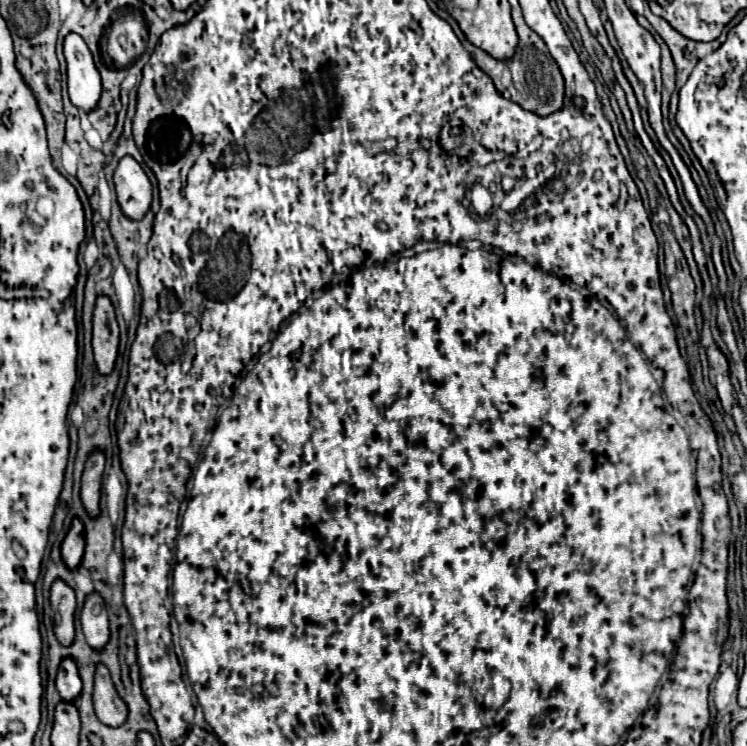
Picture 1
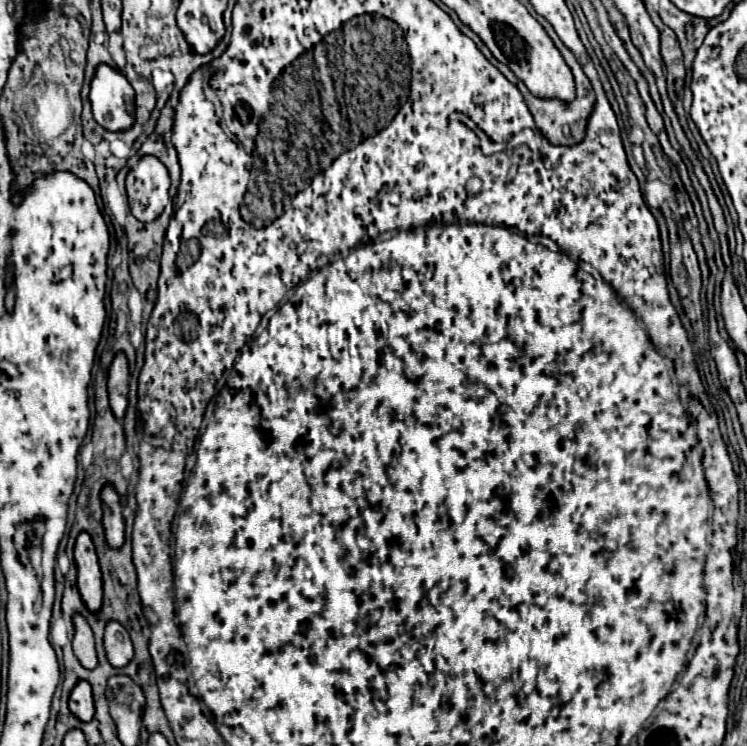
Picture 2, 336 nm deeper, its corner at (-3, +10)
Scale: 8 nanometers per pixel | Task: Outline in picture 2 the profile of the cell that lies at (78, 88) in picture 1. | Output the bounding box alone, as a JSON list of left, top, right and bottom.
[91,64,135,130]

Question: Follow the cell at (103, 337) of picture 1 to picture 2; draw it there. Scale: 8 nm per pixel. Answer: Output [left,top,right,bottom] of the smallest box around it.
[107,352,129,418]

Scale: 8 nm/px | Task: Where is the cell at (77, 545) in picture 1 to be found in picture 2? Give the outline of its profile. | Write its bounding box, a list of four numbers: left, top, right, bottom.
[75,532,103,612]

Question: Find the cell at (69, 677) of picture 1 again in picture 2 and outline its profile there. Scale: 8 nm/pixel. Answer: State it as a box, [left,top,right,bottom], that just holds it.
[69,680,95,722]

